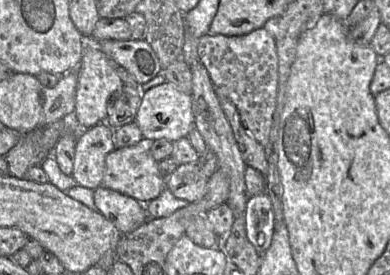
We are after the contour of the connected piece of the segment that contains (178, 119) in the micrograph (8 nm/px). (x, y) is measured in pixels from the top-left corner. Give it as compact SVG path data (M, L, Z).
M168 81L152 87L143 94L134 122L146 140L166 139L174 142L184 138L195 126L192 95L180 91Z

